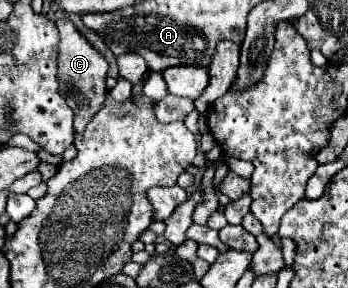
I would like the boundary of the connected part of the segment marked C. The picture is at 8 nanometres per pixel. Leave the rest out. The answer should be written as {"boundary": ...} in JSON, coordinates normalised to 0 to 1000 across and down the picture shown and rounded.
{"boundary":[[[187,66],[164,73],[164,101],[175,122],[170,163],[164,163],[164,274],[170,274],[170,302],[175,302],[175,330],[187,337],[193,365],[210,378],[216,392],[216,455],[233,462],[244,448],[244,434],[267,413],[273,385],[284,385],[296,372],[302,330],[307,330],[307,302],[302,302],[302,267],[307,267],[307,212],[302,198],[221,108],[221,94]]]}

